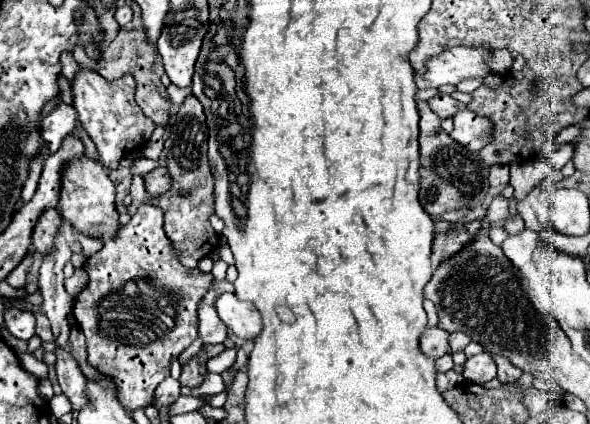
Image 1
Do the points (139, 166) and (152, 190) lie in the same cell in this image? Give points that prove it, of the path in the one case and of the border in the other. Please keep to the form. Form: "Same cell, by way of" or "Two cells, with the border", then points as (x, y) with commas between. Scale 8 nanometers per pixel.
Two cells, with the border (143, 175), (147, 174), (147, 172), (150, 172), (151, 170), (154, 170), (155, 168), (165, 166)

